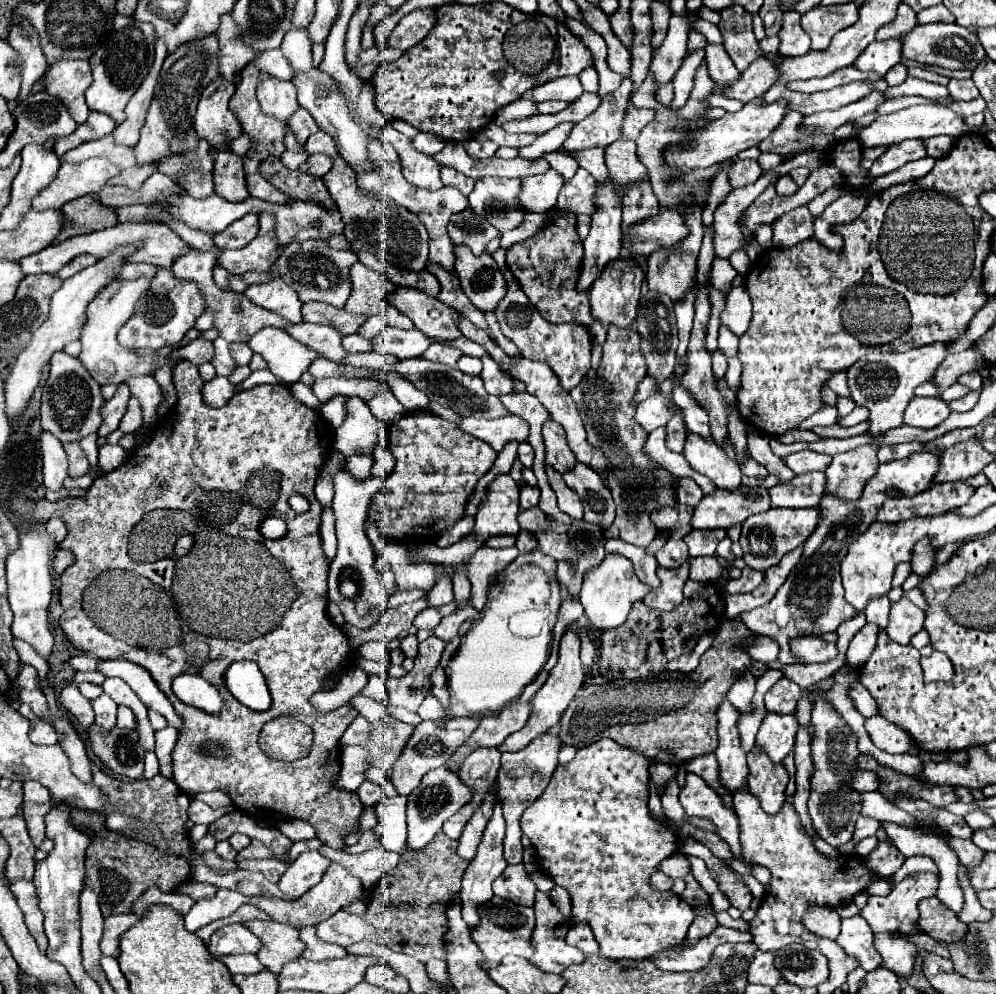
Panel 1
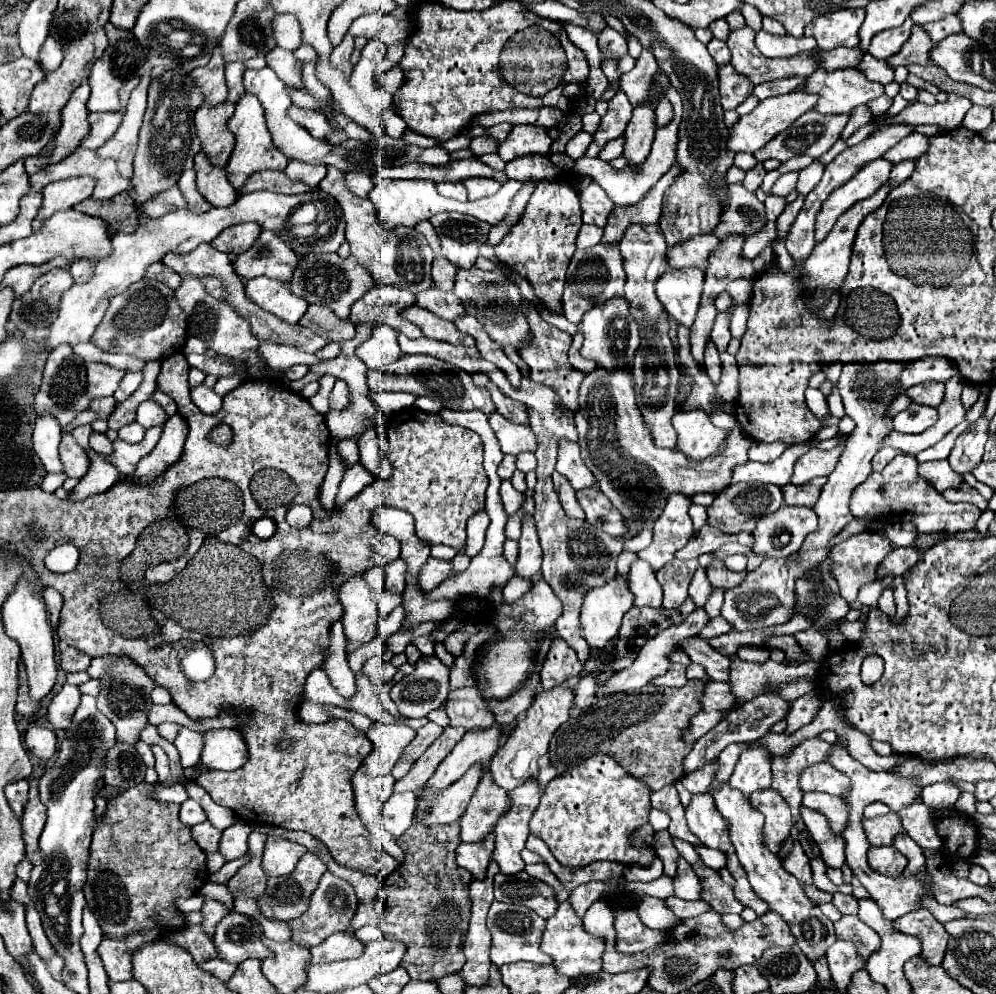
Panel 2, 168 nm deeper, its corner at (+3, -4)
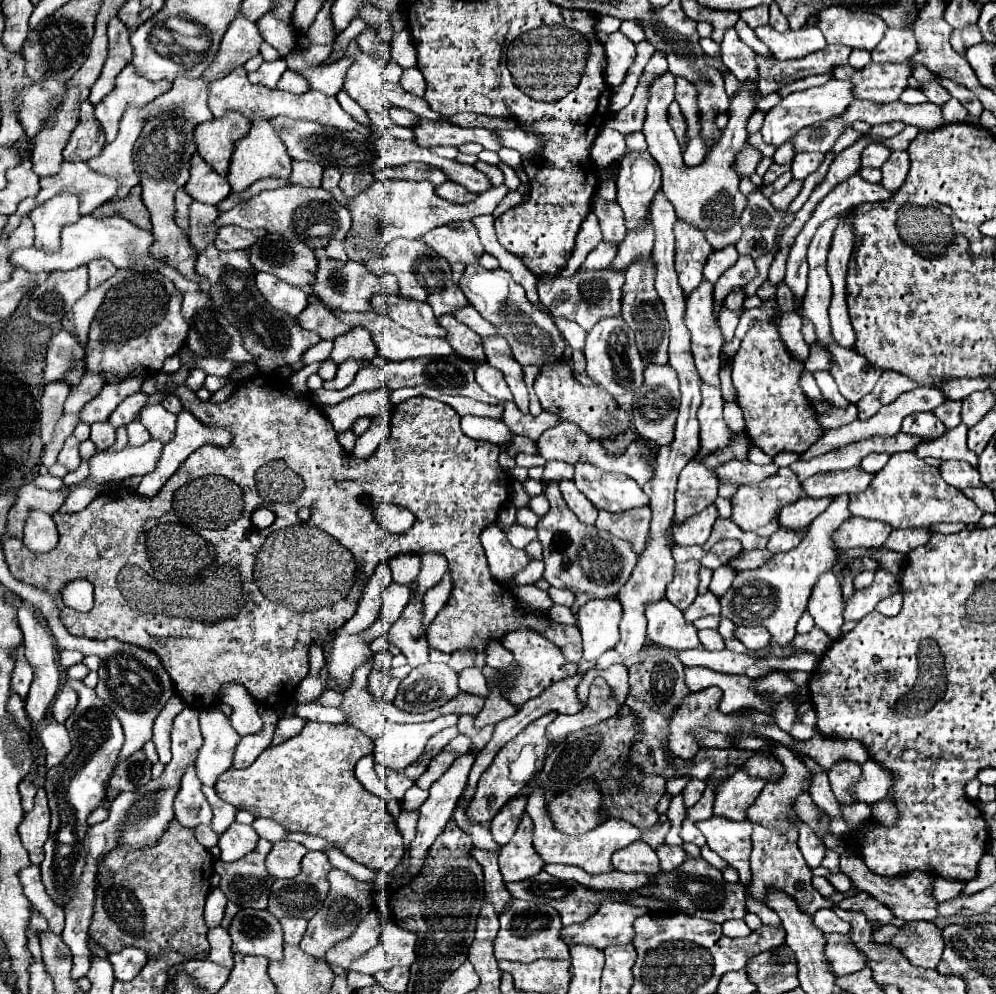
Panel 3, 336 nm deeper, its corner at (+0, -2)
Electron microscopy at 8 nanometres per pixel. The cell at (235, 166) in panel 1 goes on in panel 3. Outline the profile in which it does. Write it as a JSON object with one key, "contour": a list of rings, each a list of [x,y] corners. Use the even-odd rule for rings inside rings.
{"contour":[[[193,154],[191,158],[191,178],[185,184],[185,192],[193,196],[197,202],[205,204],[219,204],[225,200],[231,192],[227,178],[215,174],[215,170],[205,164],[205,160],[199,154]]]}

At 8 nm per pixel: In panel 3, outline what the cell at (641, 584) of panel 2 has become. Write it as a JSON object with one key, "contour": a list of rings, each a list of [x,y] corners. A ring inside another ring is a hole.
{"contour":[[[661,600],[661,602],[647,604],[645,616],[649,620],[649,626],[647,626],[649,640],[675,650],[701,648],[695,626],[689,624],[683,618],[683,612],[677,610],[671,602]]]}

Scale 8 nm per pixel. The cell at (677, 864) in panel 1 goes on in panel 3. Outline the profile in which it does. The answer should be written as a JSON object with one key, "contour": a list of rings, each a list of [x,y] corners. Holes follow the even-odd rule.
{"contour":[[[633,842],[633,846],[625,846],[613,854],[613,868],[619,872],[643,872],[643,874],[655,874],[659,870],[659,860],[655,850],[647,842]]]}

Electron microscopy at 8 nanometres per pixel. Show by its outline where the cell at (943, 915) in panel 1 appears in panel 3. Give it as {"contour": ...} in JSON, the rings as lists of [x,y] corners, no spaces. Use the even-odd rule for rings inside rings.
{"contour":[[[925,920],[907,924],[897,930],[889,940],[913,966],[937,968],[943,952],[943,936],[941,930]]]}

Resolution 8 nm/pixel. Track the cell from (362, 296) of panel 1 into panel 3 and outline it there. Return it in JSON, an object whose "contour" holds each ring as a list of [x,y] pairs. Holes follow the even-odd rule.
{"contour":[[[375,296],[373,310],[379,314],[387,314],[391,320],[403,324],[405,328],[411,328],[411,332],[415,334],[445,338],[445,328],[439,326],[431,306],[425,302],[405,300],[399,296]]]}

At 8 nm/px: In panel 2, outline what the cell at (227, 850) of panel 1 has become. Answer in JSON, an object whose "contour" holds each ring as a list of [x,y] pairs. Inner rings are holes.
{"contour":[[[210,852],[210,854],[206,854],[206,860],[208,860],[208,872],[210,872],[210,874],[218,872],[218,870],[224,866],[224,862],[226,862],[220,852]]]}

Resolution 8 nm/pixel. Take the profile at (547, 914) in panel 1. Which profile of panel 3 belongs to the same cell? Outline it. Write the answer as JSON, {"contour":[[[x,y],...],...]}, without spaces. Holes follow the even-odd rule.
{"contour":[[[603,902],[599,912],[583,924],[573,924],[561,930],[567,944],[595,944],[597,948],[607,948],[611,944],[629,944],[635,936],[633,922],[647,910],[621,904]]]}

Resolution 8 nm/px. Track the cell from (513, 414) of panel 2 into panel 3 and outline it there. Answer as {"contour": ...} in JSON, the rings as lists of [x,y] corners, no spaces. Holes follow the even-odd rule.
{"contour":[[[513,402],[505,404],[505,412],[503,412],[503,422],[505,426],[517,434],[517,436],[527,436],[531,440],[537,440],[545,430],[557,426],[557,416],[549,414],[549,412],[541,412],[539,416],[531,416],[531,414],[523,414],[521,410],[517,410],[517,406]]]}

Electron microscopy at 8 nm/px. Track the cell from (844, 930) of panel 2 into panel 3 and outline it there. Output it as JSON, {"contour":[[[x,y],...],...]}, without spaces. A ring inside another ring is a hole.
{"contour":[[[827,934],[825,960],[837,976],[857,972],[865,966],[863,954],[859,954],[859,950],[851,946],[847,934]]]}

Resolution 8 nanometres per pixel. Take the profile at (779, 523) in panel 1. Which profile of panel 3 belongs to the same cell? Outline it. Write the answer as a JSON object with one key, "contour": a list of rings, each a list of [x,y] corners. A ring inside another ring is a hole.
{"contour":[[[803,496],[797,502],[785,506],[779,514],[779,522],[791,530],[799,530],[803,526],[807,526],[809,522],[813,522],[821,512],[827,510],[829,502],[833,498],[809,498]]]}

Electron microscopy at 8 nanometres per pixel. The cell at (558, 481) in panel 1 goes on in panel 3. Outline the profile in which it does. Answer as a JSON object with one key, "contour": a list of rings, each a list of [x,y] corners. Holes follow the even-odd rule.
{"contour":[[[565,480],[559,484],[563,500],[567,502],[567,506],[577,514],[577,518],[585,524],[595,524],[597,520],[597,510],[593,510],[593,504],[575,488],[575,484],[571,480]]]}

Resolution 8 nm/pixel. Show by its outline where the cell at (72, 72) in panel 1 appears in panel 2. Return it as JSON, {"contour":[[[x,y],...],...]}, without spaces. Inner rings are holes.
{"contour":[[[88,82],[80,84],[72,92],[70,100],[66,102],[66,106],[60,112],[62,126],[60,126],[60,130],[58,130],[58,134],[56,134],[56,138],[52,142],[52,148],[48,152],[40,152],[40,154],[30,156],[30,158],[24,160],[28,174],[34,174],[34,172],[42,170],[44,166],[62,160],[64,156],[72,154],[78,148],[82,136],[86,136],[90,132],[88,110],[86,110],[88,96],[90,96]]]}

